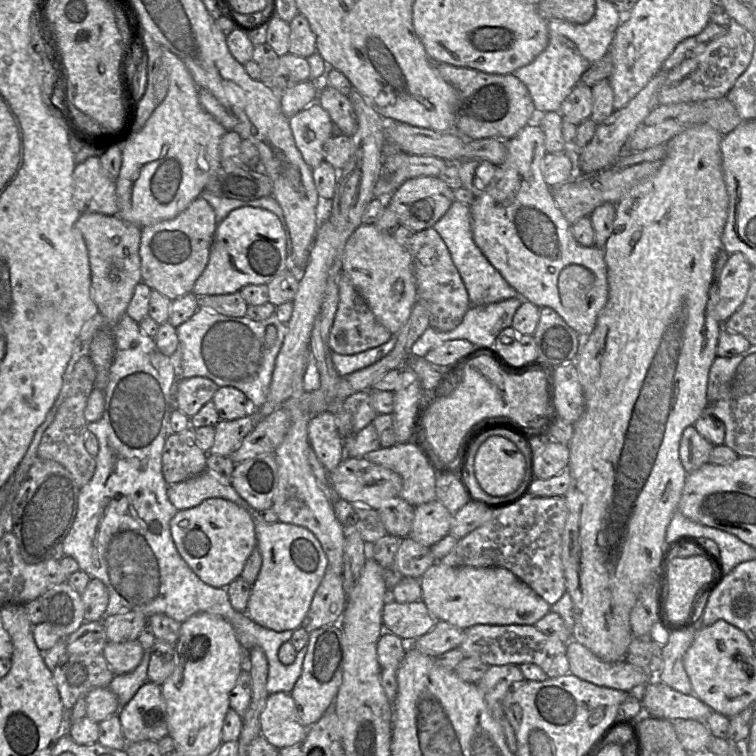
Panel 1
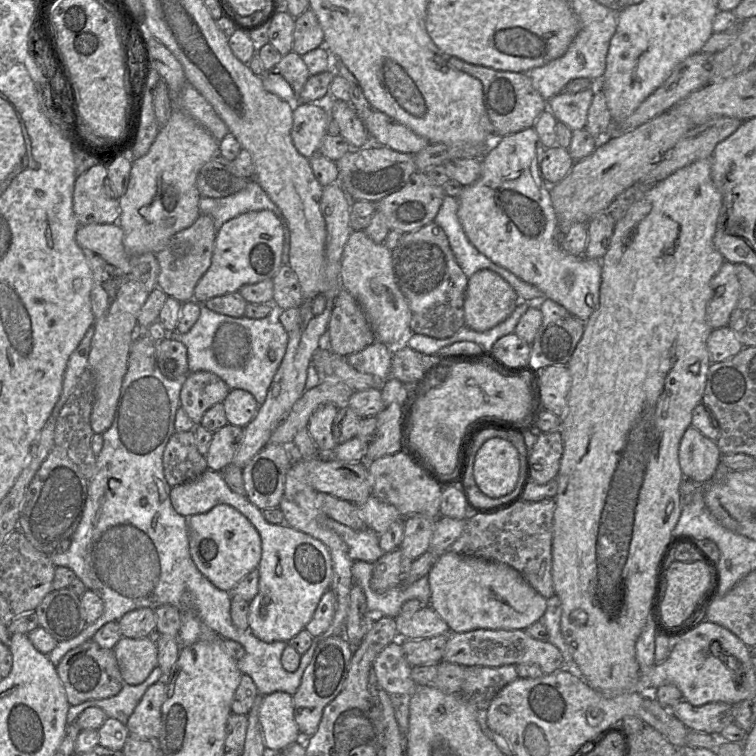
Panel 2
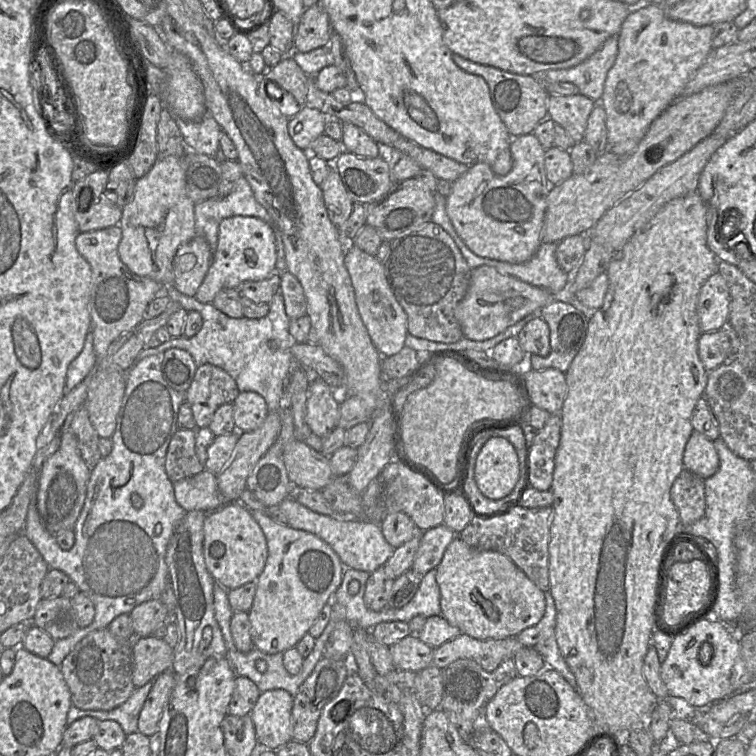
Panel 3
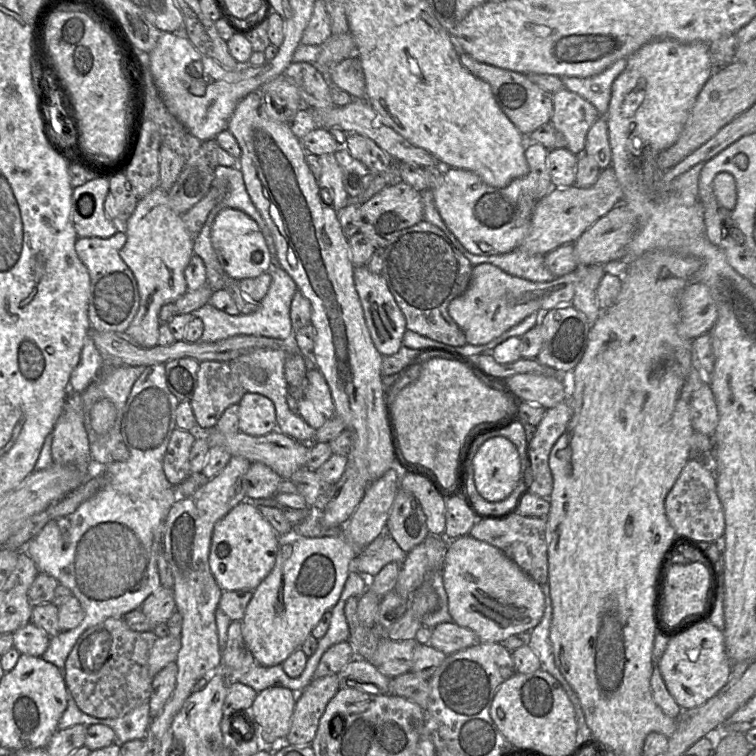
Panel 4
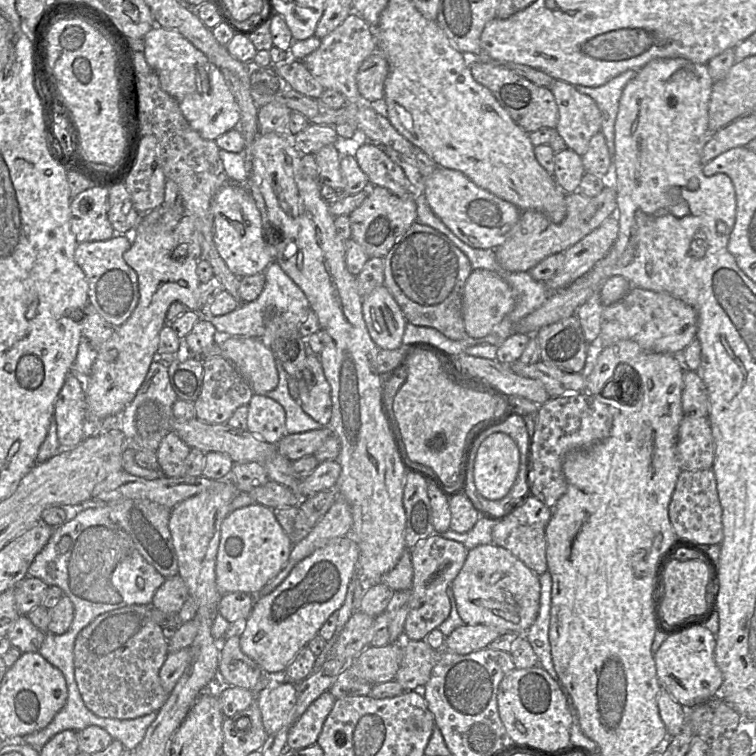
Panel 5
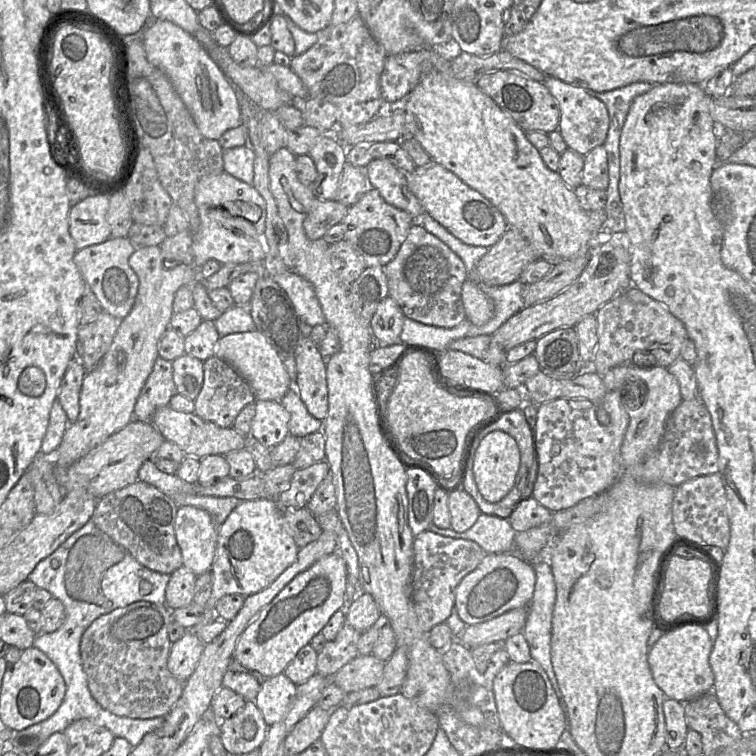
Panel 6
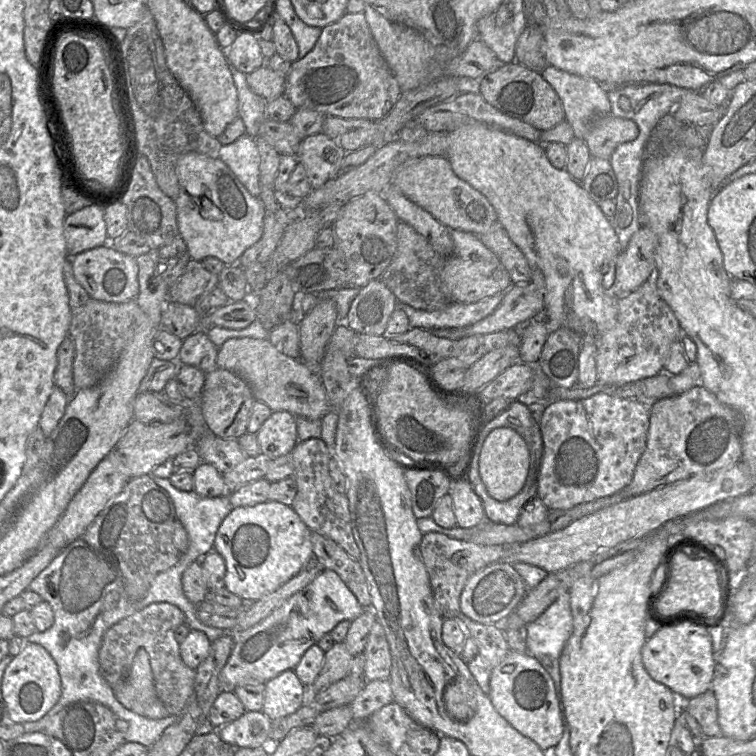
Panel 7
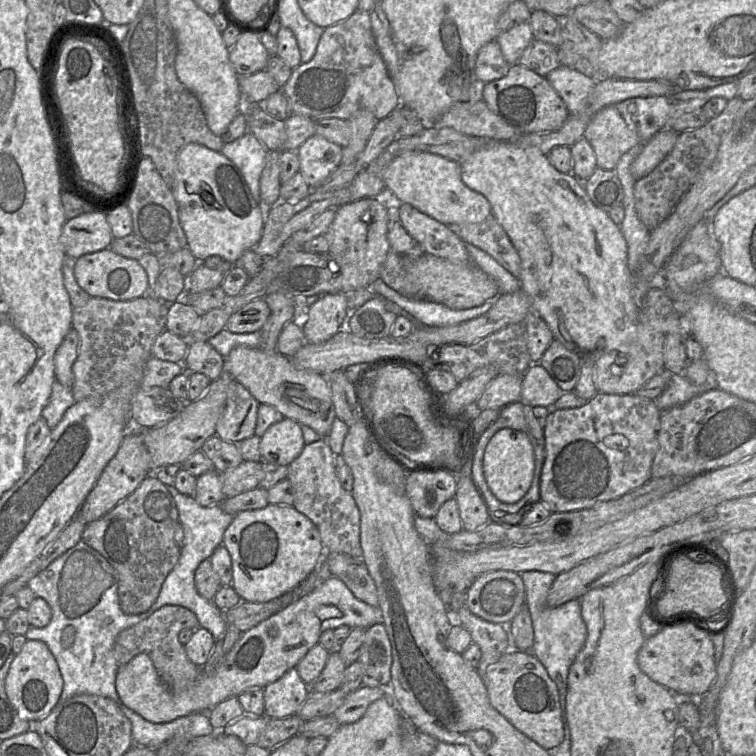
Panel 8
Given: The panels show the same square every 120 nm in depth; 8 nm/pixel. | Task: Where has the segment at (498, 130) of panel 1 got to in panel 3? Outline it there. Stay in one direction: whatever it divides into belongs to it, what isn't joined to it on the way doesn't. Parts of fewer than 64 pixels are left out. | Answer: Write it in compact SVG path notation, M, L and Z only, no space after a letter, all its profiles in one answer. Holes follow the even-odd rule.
M452 55L462 70L481 76L488 84L493 106L512 137L534 132L536 126L548 117L549 93L538 76L521 75L499 68L471 62L460 55Z

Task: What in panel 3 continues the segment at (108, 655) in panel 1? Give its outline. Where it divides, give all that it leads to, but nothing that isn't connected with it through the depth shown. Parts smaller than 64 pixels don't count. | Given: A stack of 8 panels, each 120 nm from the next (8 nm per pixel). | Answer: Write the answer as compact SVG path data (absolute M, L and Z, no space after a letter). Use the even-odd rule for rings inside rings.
M152 635L137 639L132 646L132 681L136 688L170 670L174 649L162 638Z

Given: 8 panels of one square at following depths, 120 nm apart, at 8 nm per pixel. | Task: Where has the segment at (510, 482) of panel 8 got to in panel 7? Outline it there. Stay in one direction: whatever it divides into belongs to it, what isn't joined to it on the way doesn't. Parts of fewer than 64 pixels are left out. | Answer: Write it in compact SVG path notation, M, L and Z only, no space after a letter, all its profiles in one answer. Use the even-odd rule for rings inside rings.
M501 427L490 432L483 442L478 465L480 478L493 499L505 502L526 489L530 477L530 453L524 439L513 429Z

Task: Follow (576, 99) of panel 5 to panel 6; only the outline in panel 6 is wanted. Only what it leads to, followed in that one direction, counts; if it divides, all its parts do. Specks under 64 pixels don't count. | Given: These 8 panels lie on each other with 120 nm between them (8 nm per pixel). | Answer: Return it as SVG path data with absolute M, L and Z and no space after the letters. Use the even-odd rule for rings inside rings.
M546 76L544 84L559 104L558 130L568 148L584 156L596 146L604 145L610 123L606 105L595 96L590 95L584 88L558 78Z

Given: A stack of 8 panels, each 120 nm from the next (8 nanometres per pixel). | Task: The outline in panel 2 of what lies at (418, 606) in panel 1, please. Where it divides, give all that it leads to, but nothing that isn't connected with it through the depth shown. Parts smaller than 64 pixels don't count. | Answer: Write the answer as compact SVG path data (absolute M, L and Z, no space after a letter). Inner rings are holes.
M423 605L411 618L395 618L399 640L418 640L449 634L447 623L429 606Z

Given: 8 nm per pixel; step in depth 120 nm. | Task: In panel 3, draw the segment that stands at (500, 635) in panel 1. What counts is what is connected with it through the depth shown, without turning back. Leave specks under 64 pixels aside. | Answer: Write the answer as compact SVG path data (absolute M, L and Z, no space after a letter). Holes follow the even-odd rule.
M461 633L434 649L431 666L444 669L458 659L470 659L486 671L494 671L504 660L514 658L524 646L516 637L480 640Z

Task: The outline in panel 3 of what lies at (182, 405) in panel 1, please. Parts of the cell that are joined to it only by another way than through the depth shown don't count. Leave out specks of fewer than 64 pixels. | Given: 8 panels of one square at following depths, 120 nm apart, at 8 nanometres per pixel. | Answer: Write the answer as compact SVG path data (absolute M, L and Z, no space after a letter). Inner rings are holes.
M212 364L198 366L185 393L185 402L192 410L197 428L210 425L215 411L223 404L233 403L240 393L235 380Z

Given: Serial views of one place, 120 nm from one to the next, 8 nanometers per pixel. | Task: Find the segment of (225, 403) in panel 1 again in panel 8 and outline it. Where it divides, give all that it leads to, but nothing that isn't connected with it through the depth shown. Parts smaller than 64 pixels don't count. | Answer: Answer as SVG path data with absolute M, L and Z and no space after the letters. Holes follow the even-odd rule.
M283 418L271 425L260 438L262 462L289 466L305 446L301 425Z

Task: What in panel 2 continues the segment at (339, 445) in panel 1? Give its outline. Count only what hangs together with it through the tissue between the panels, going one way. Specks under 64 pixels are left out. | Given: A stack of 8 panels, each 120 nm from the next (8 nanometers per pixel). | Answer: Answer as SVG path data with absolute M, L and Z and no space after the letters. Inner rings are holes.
M328 404L312 414L307 428L318 450L334 451L336 448L337 443L333 437L332 426L337 412L337 407Z

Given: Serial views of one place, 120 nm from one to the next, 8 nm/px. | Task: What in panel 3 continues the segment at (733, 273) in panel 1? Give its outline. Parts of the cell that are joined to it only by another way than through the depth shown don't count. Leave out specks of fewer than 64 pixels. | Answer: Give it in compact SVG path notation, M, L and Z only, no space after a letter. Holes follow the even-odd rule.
M717 271L702 285L698 297L697 314L702 333L727 327L730 303L727 283Z

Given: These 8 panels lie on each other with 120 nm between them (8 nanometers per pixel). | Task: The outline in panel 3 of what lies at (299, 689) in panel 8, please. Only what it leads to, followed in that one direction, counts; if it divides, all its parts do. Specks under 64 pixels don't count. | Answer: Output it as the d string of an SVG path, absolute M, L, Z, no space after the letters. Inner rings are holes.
M284 689L261 692L251 710L261 748L276 751L292 739L293 696Z

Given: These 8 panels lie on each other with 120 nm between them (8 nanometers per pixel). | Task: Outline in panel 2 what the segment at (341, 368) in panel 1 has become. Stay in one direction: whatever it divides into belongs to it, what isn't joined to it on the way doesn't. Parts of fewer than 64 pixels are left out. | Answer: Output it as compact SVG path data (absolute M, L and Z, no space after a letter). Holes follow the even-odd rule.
M376 341L362 351L349 355L346 360L357 371L371 374L385 382L391 377L393 348Z

